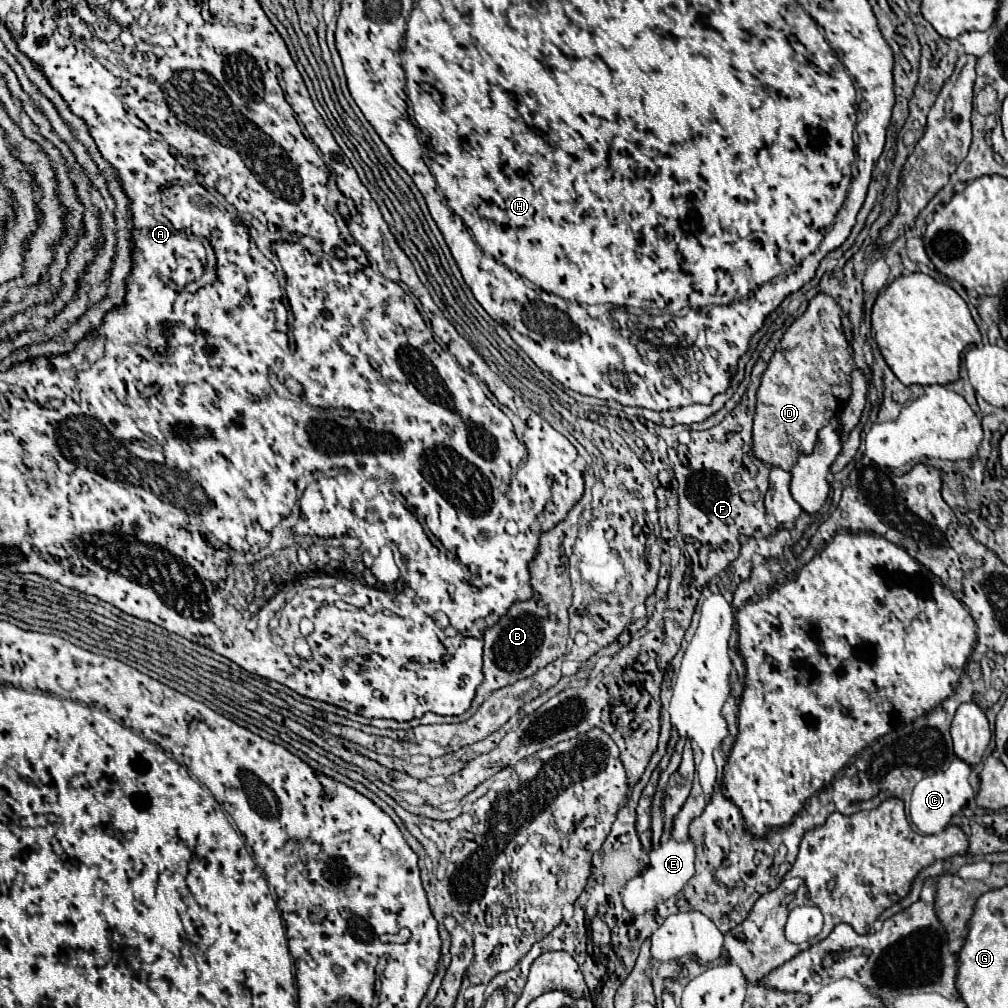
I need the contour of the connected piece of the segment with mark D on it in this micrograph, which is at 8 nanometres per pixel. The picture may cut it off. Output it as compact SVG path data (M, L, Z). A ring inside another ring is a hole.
M818 294L808 302L806 312L792 322L792 326L784 332L780 344L776 346L774 356L768 362L768 368L762 376L760 388L756 392L756 414L754 414L754 456L768 464L768 466L780 466L792 470L796 464L796 456L804 456L812 452L816 444L816 436L828 420L832 420L832 410L824 406L824 394L832 394L838 400L838 408L848 402L848 396L852 394L852 352L848 352L848 336L844 336L842 328L842 310L836 304L834 298L828 294Z

